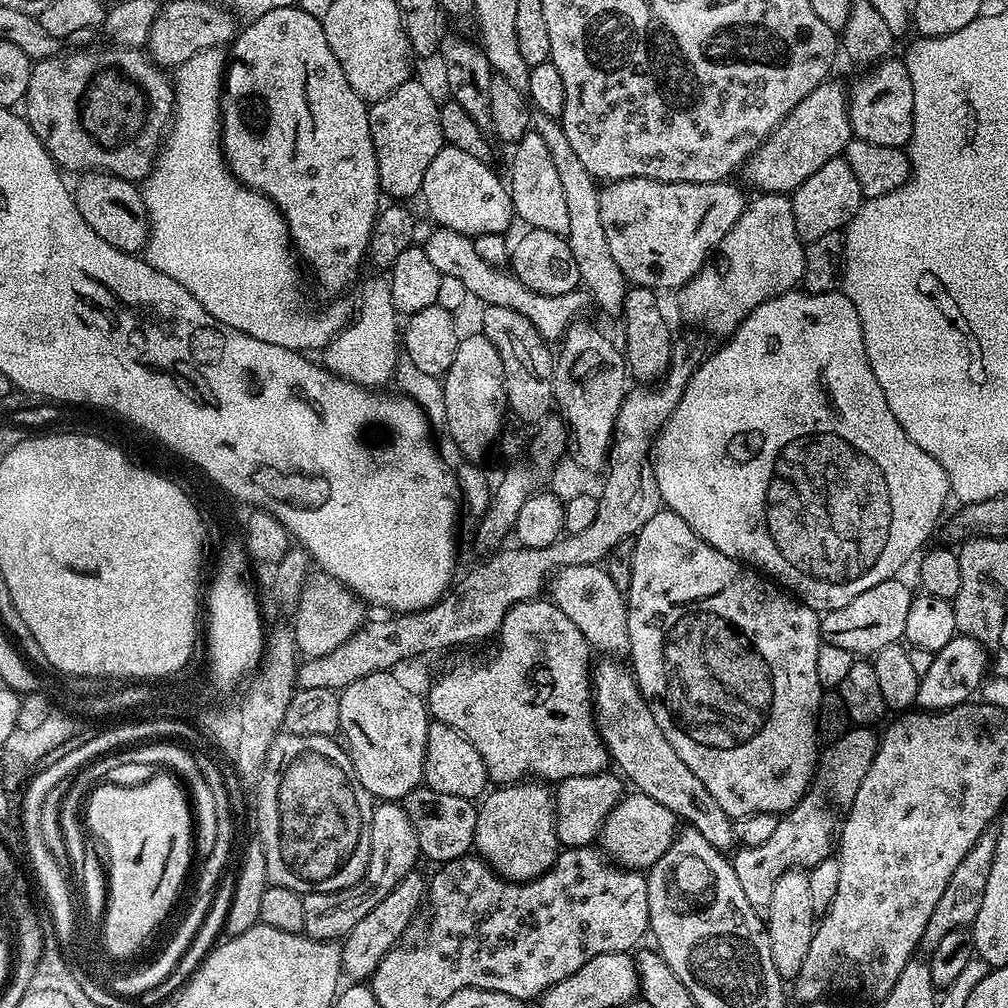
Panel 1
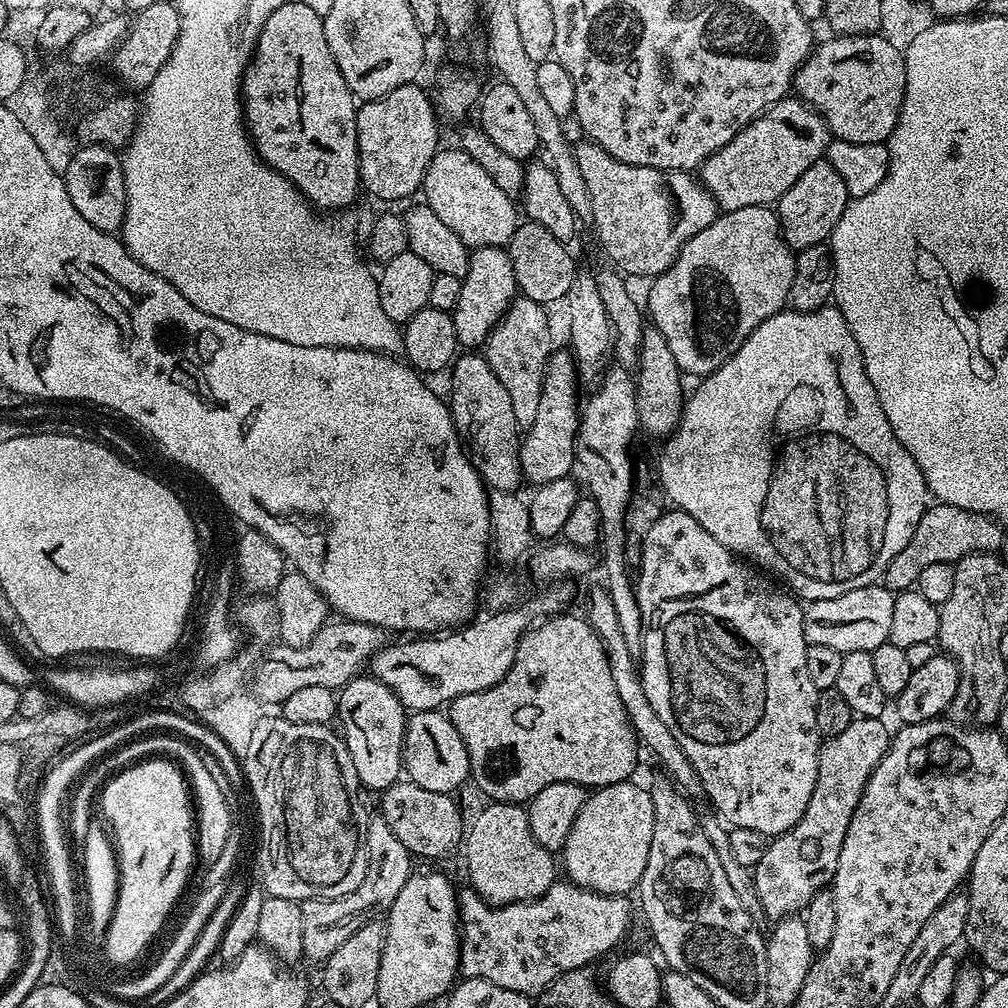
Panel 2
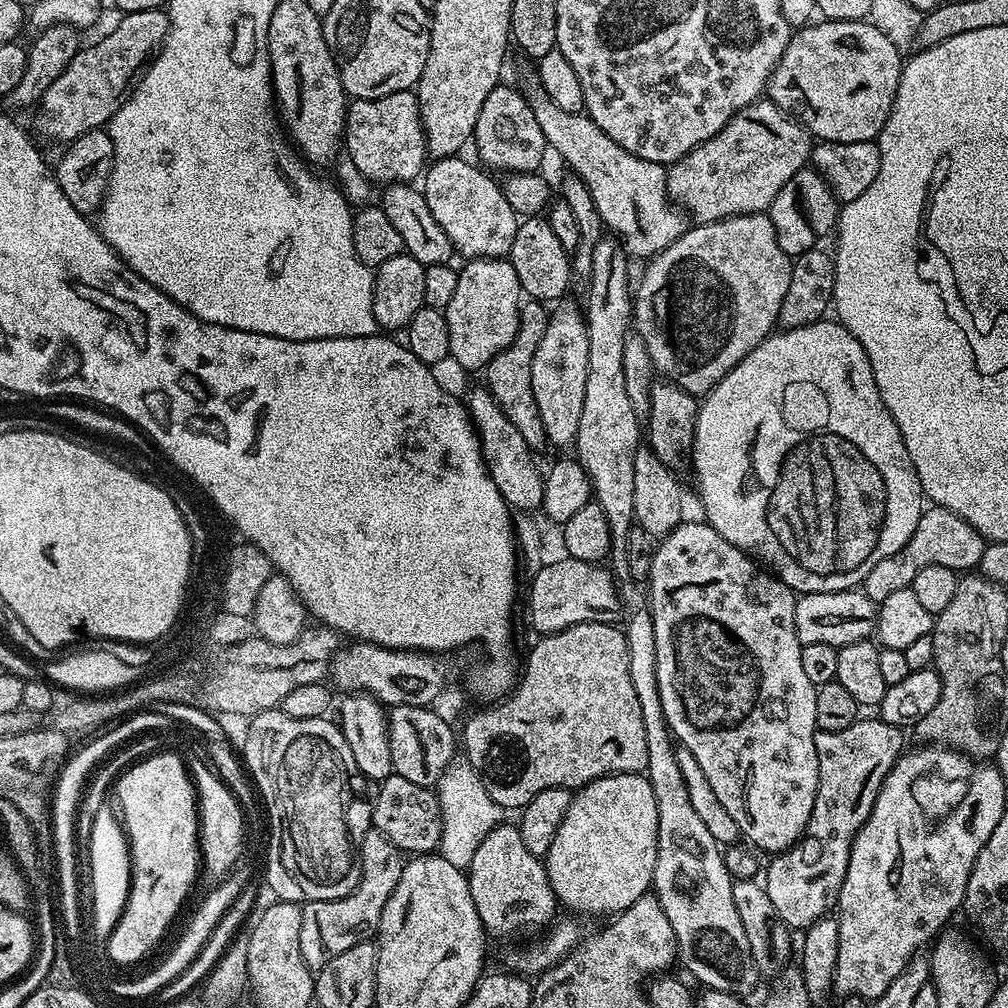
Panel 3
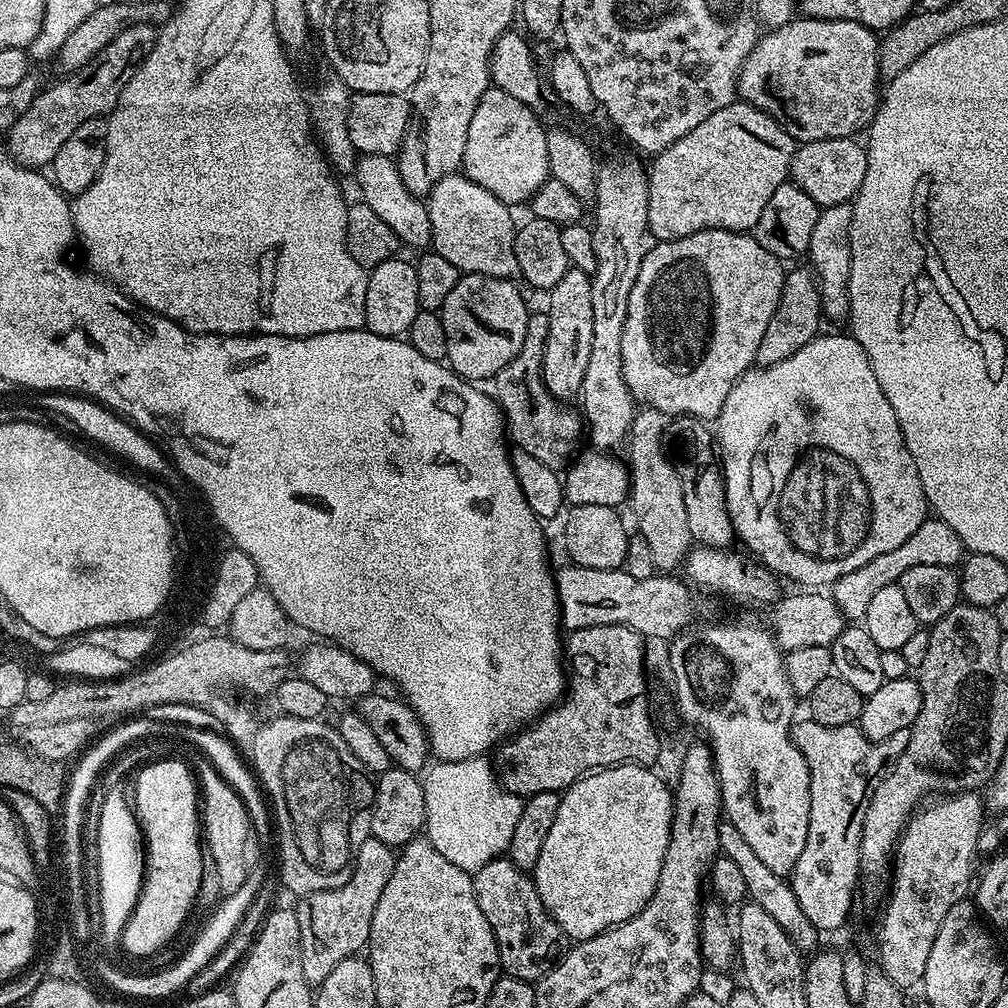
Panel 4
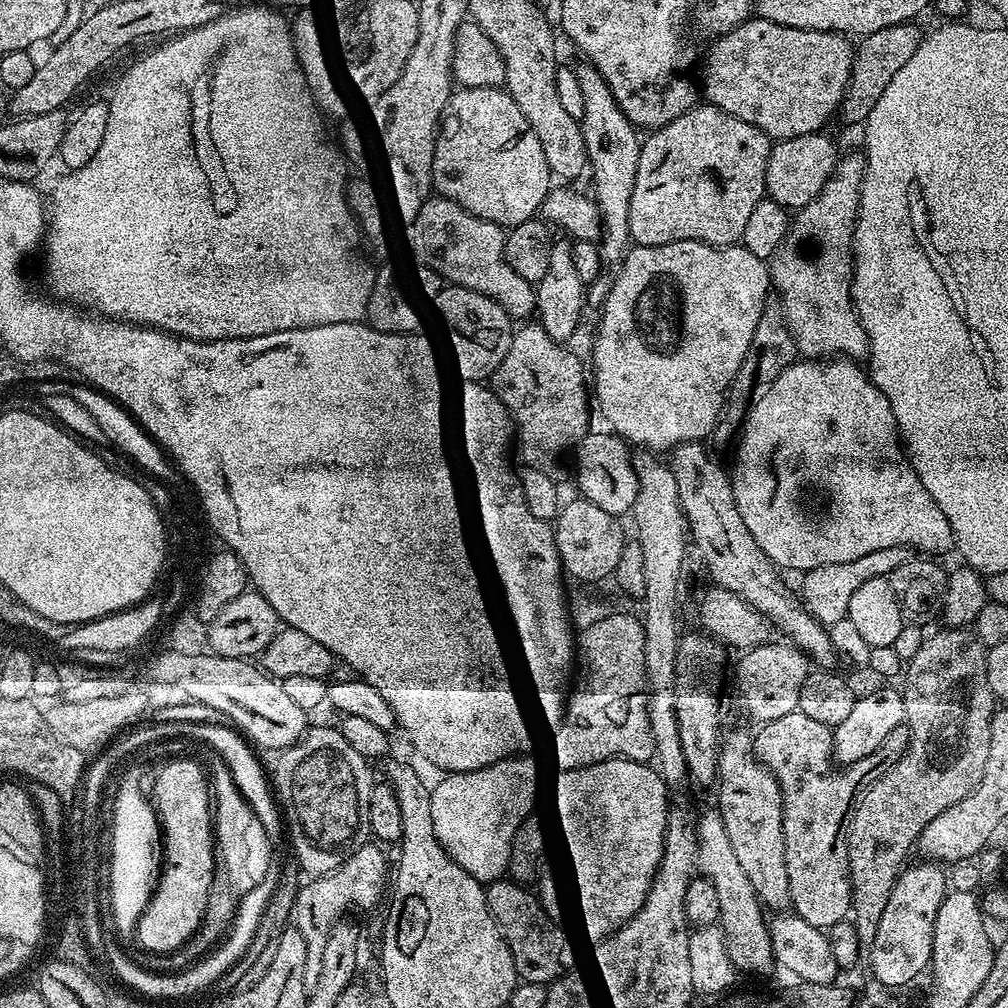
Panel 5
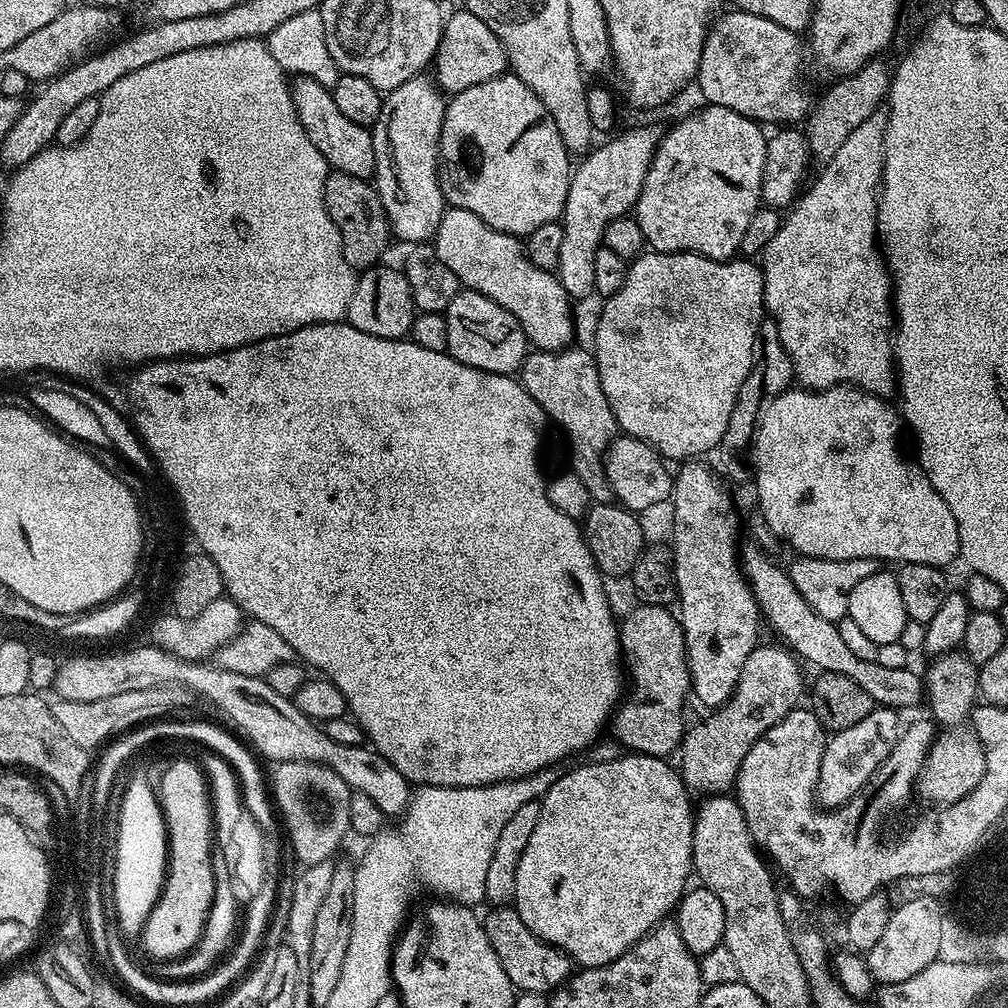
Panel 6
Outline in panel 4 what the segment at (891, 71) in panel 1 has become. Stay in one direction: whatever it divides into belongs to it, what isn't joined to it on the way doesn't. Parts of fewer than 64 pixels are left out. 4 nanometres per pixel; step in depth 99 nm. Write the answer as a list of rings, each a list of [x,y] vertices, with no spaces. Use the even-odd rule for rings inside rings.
[[[793,18],[789,20],[787,24],[773,27],[771,29],[773,32],[765,31],[763,35],[757,39],[754,50],[746,58],[746,62],[742,66],[740,77],[736,79],[736,90],[739,99],[743,101],[743,103],[749,104],[764,112],[767,116],[774,117],[774,119],[791,134],[793,140],[800,144],[809,144],[810,142],[818,142],[819,140],[842,140],[855,137],[857,135],[855,132],[863,133],[868,125],[872,123],[882,95],[880,40],[878,39],[877,33],[866,25],[860,25],[858,22],[854,21],[801,19],[802,20]]]

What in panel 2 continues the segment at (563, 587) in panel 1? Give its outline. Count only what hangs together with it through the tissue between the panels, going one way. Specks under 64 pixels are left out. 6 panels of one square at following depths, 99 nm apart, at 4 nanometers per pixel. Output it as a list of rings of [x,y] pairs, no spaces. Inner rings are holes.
[[[600,588],[593,594],[586,618],[592,628],[599,633],[600,640],[607,650],[607,661],[610,662],[610,674],[614,677],[614,686],[618,686],[618,696],[622,698],[622,704],[627,710],[628,720],[632,723],[633,731],[636,733],[639,743],[643,747],[645,744],[660,759],[661,764],[666,768],[664,770],[667,775],[672,777],[689,797],[696,798],[696,795],[699,797],[702,789],[698,774],[694,770],[690,758],[686,758],[682,746],[678,746],[678,738],[674,738],[674,734],[670,734],[670,730],[666,730],[666,722],[662,722],[662,718],[658,718],[658,714],[654,714],[654,706],[650,706],[650,698],[646,698],[637,665],[634,666],[634,657],[626,646],[626,640],[618,626],[614,604],[605,589]]]

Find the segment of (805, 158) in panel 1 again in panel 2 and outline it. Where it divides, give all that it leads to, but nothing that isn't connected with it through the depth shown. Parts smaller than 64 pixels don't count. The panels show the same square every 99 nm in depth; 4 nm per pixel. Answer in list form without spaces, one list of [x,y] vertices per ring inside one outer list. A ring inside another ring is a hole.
[[[785,98],[767,108],[722,150],[718,150],[698,169],[698,179],[724,212],[746,206],[772,206],[827,153],[830,133],[820,113],[799,98]]]

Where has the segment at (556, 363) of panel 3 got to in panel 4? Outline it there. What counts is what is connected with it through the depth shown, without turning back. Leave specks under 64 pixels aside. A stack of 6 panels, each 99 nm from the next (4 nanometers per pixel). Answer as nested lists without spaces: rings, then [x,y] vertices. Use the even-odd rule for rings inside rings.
[[[583,274],[564,276],[547,296],[548,333],[542,358],[544,388],[557,401],[568,402],[571,396],[579,397],[586,365],[590,362],[590,342],[594,338],[592,278]]]

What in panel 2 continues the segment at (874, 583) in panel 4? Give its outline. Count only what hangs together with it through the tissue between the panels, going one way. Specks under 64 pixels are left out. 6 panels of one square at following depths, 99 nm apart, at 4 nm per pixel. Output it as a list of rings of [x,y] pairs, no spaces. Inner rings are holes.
[[[933,503],[922,514],[922,522],[918,522],[918,530],[914,530],[914,538],[894,554],[890,566],[886,566],[882,583],[894,594],[911,589],[915,585],[918,574],[926,570],[926,566],[934,566],[934,562],[955,565],[963,556],[972,552],[996,554],[1000,551],[1000,543],[1006,535],[1005,525],[986,514],[967,512],[958,506]]]

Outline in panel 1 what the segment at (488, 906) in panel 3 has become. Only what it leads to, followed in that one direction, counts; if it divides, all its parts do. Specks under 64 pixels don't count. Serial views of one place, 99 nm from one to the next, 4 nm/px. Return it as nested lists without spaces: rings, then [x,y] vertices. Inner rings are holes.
[[[540,782],[505,784],[493,787],[479,801],[474,830],[475,851],[492,871],[506,880],[527,882],[538,878],[554,866],[562,851],[560,839],[556,837],[554,796],[543,787],[547,788]]]

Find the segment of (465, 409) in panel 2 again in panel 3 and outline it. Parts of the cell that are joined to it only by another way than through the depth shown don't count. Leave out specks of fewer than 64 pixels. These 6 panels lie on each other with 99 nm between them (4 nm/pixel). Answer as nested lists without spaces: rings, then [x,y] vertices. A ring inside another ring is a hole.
[[[480,386],[471,392],[466,407],[480,440],[488,473],[504,500],[511,509],[521,513],[539,511],[544,503],[544,476],[536,470],[532,449],[526,446],[525,438],[515,429],[510,418],[506,418],[495,397],[485,387]]]

